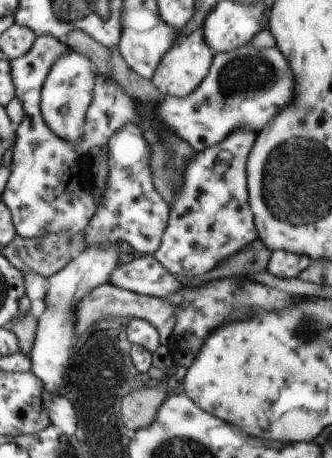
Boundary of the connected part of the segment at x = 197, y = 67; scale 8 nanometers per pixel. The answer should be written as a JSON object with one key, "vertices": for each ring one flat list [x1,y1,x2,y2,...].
{"vertices":[[198,28,192,36,181,39,172,51,169,51,161,60,157,72,152,76,152,84,158,88,163,96,178,96,180,98,192,94,204,82,206,75,212,69,215,54,206,44,203,28]]}

